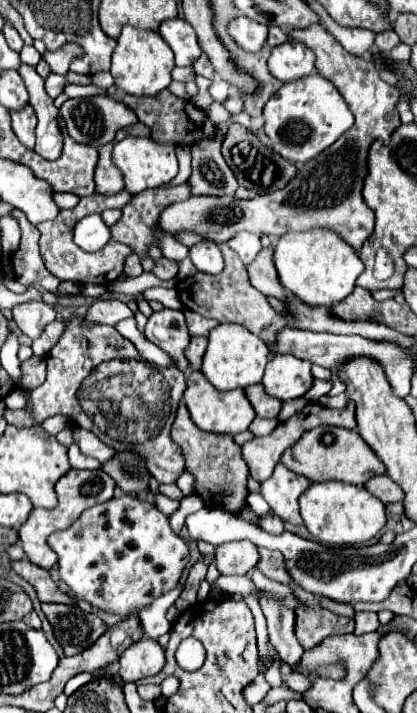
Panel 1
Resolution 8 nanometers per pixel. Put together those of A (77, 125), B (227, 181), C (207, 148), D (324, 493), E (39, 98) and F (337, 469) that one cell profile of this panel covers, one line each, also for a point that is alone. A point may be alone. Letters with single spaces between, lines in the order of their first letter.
A
B C
D
E
F

